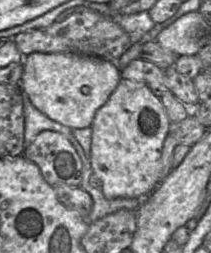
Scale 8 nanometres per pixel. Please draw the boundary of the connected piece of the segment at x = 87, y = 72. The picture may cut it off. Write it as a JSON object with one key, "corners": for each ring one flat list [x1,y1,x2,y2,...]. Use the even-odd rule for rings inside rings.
{"corners":[[32,53,23,60,20,87,33,106,70,129,91,127,94,116,116,89,121,76,116,65,96,56,76,53]]}

